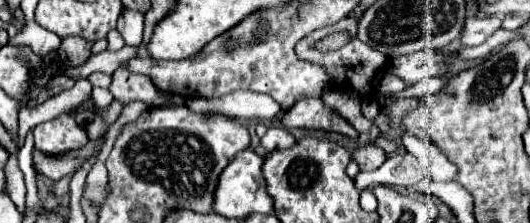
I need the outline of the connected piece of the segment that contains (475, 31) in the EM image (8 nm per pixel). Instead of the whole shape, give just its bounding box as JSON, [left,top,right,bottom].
[463,17,501,47]

